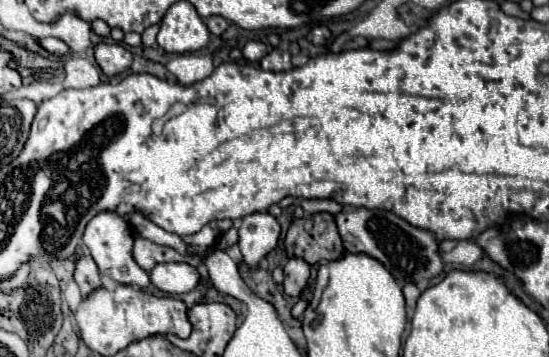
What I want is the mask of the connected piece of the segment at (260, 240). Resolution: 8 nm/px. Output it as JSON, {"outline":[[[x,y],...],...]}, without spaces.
{"outline":[[[252,213],[240,223],[238,247],[246,267],[258,267],[258,263],[276,247],[280,237],[280,225],[270,213]]]}

